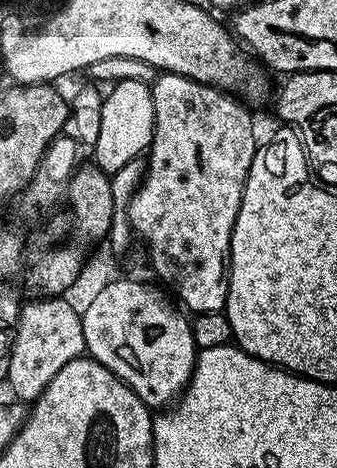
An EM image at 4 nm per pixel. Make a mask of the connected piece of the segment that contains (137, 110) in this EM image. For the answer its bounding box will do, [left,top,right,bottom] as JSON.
[93,78,155,176]

